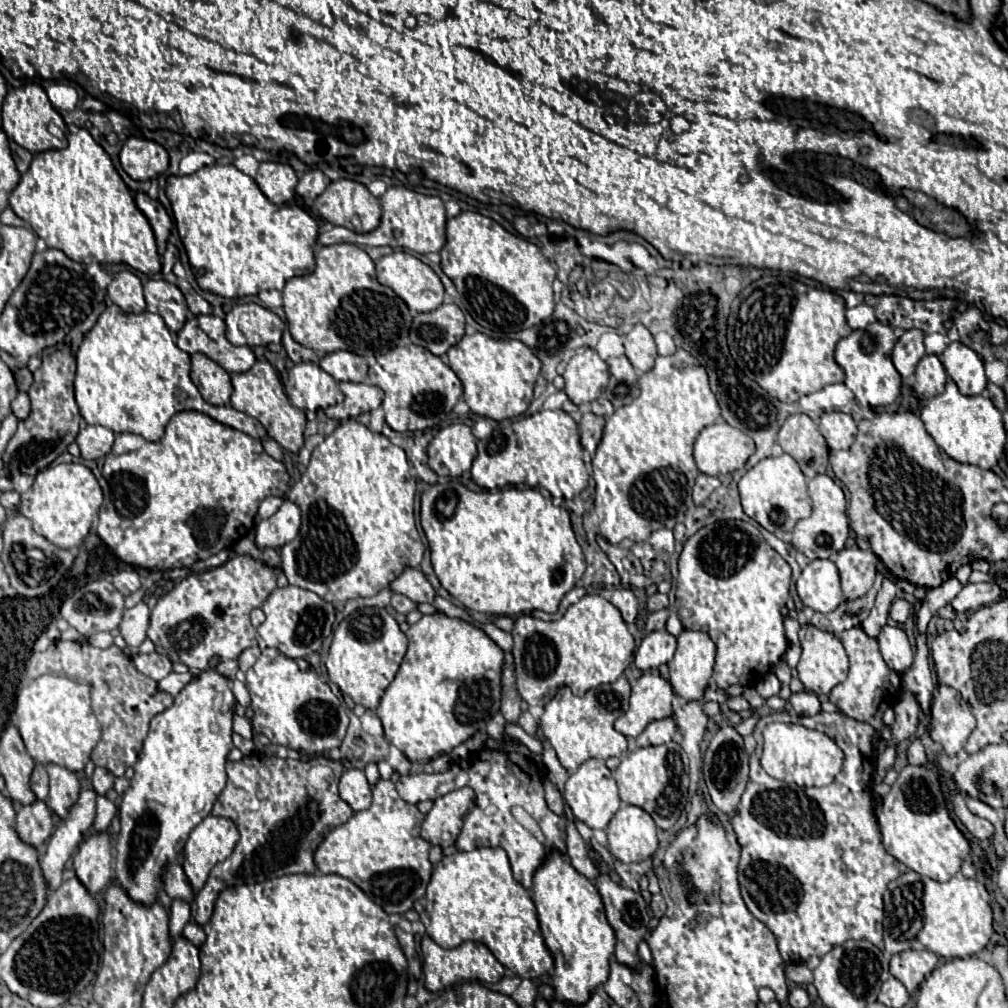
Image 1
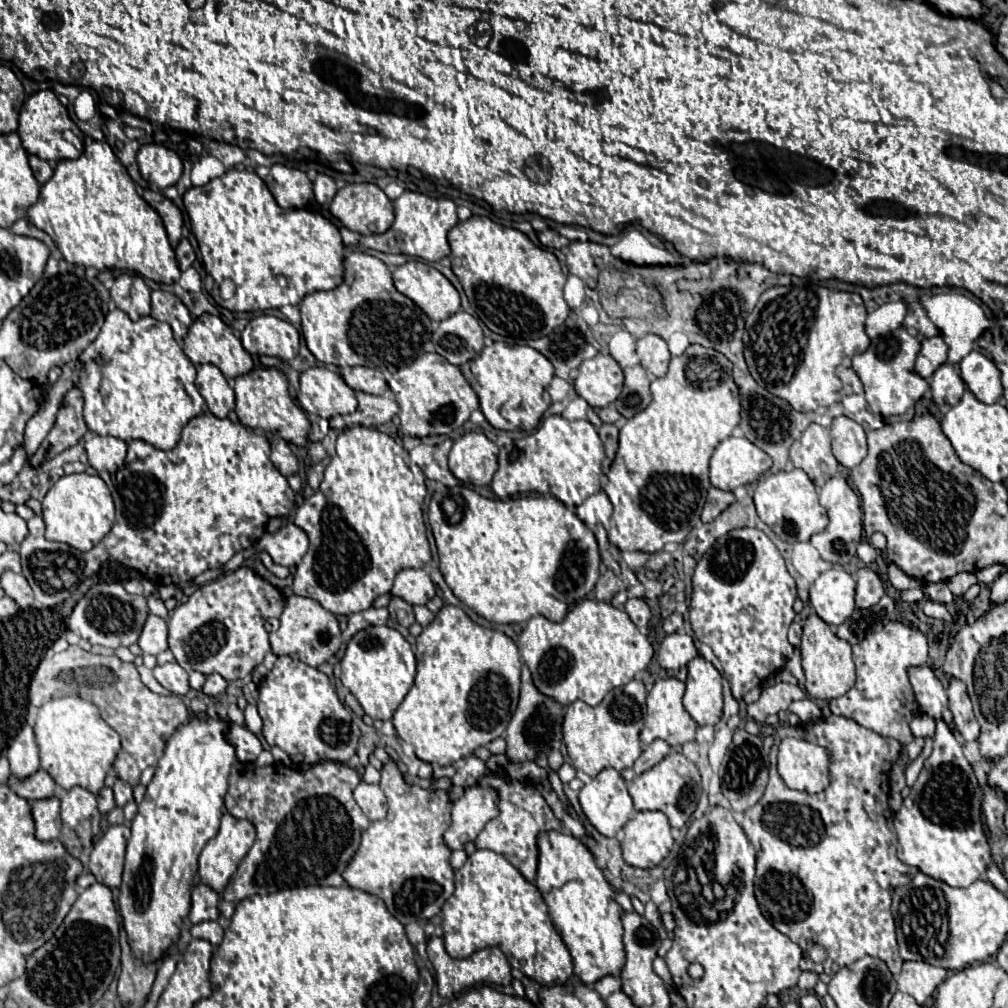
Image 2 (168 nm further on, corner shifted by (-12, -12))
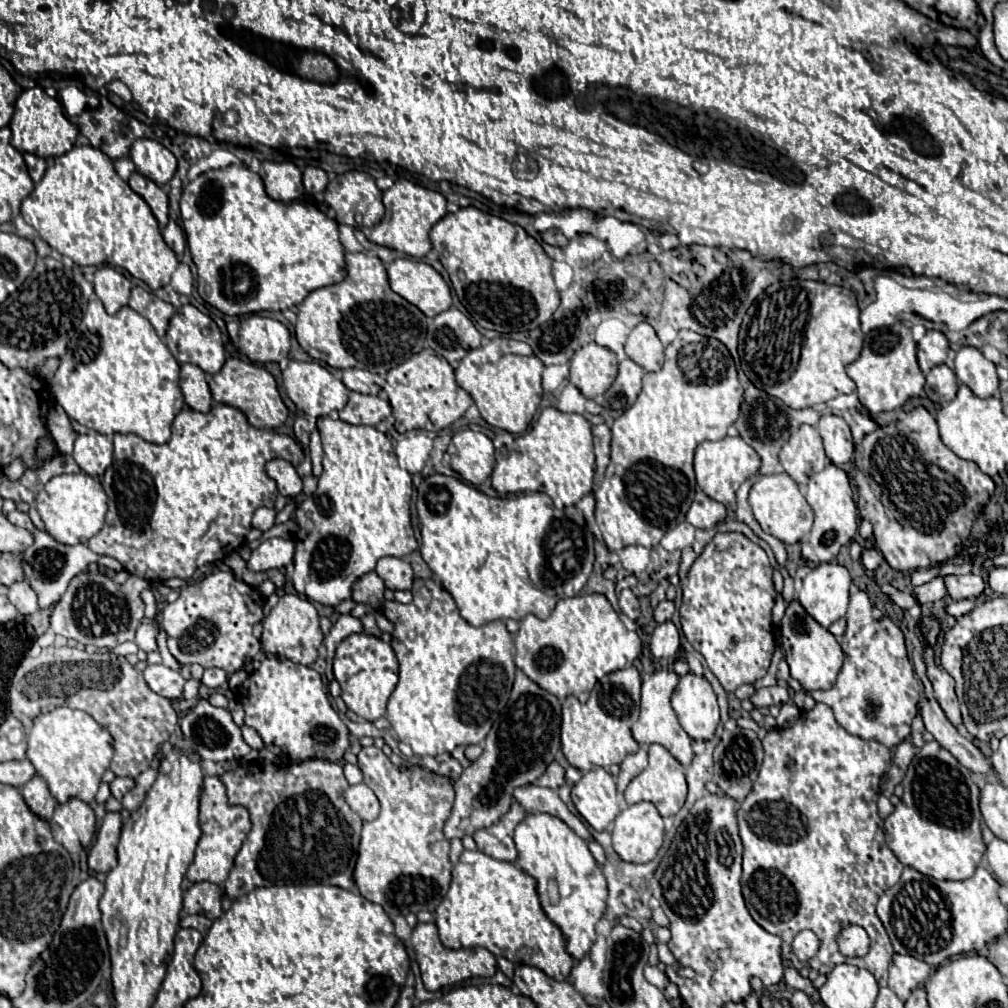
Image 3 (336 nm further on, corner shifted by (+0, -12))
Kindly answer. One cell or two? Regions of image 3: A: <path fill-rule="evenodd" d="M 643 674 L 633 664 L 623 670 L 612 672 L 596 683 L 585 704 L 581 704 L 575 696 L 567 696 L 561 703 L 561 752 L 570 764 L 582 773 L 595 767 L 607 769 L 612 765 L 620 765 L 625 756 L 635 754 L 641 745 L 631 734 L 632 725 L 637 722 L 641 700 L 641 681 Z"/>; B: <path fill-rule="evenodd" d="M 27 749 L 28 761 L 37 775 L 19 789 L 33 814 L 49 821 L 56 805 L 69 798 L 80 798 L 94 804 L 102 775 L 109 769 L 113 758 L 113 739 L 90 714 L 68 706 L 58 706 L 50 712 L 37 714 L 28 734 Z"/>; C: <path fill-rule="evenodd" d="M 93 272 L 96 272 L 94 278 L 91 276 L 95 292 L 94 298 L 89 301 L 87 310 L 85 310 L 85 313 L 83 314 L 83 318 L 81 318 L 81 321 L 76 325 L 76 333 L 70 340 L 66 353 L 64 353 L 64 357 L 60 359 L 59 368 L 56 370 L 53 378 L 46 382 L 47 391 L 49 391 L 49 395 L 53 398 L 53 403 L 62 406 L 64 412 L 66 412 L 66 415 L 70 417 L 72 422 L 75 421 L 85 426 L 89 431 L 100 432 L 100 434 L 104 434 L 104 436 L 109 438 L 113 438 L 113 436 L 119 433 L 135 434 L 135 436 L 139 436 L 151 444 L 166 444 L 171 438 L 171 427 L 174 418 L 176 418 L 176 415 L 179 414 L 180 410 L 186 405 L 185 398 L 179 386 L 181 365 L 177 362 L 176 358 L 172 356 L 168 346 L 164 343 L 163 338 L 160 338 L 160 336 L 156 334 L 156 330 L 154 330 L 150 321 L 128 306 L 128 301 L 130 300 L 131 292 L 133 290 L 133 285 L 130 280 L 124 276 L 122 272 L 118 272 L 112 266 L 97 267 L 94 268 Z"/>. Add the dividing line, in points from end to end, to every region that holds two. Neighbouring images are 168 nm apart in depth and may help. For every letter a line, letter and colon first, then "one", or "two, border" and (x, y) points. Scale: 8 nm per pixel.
A: one
B: two, border (37, 775), (45, 782), (49, 792), (59, 802)
C: two, border (94, 298), (96, 297), (111, 314), (125, 305), (127, 306)

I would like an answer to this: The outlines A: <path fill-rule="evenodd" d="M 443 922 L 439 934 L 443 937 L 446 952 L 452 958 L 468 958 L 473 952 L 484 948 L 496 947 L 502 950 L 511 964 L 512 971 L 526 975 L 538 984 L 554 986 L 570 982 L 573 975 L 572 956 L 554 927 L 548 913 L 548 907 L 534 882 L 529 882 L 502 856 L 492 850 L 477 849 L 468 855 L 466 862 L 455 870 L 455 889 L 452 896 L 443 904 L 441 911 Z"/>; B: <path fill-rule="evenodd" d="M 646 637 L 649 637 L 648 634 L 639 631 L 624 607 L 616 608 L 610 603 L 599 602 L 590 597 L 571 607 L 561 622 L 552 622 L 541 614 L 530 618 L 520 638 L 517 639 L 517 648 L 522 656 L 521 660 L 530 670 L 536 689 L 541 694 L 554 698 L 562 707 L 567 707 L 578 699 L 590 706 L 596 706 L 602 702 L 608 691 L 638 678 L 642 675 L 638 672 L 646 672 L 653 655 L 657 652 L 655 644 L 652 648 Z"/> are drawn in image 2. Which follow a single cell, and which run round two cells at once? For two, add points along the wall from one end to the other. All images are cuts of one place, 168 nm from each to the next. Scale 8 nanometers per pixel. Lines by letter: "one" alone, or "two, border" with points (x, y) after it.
A: one
B: one

